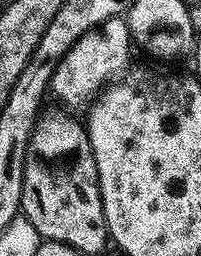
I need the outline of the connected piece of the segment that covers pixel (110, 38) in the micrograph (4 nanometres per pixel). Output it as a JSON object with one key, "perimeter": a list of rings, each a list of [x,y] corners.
{"perimeter":[[[126,18],[105,21],[98,29],[82,35],[71,46],[69,53],[59,60],[55,76],[51,79],[50,94],[57,95],[65,103],[86,104],[108,80],[118,76],[128,66],[127,58],[131,55],[131,47],[133,48],[133,40]]]}

